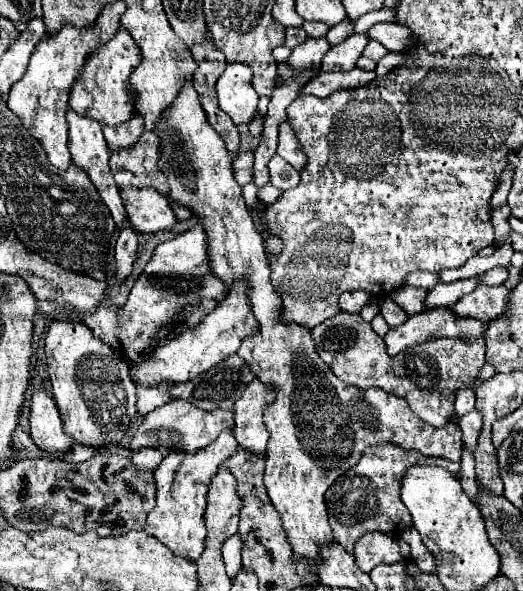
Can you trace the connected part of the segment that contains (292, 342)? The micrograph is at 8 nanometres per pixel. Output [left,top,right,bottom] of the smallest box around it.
[152,79,462,565]

